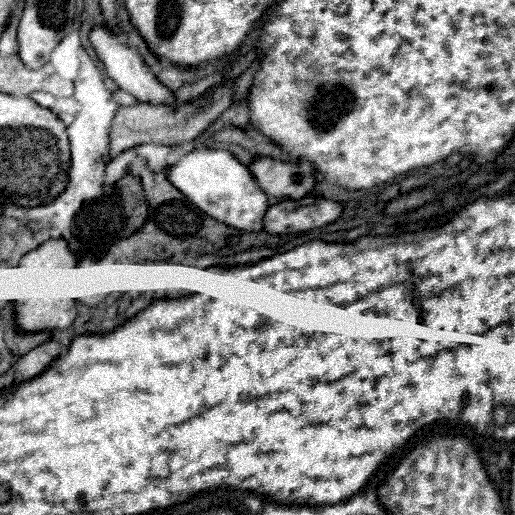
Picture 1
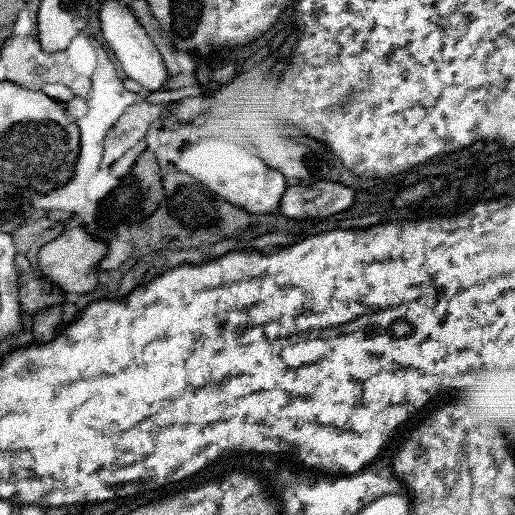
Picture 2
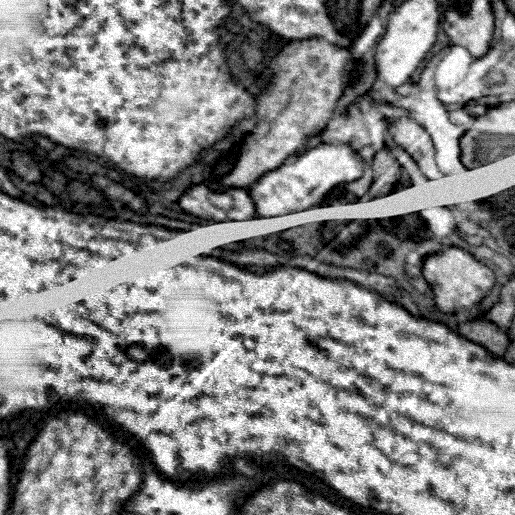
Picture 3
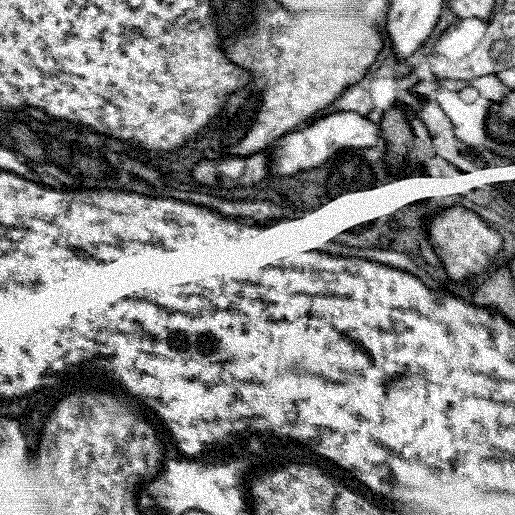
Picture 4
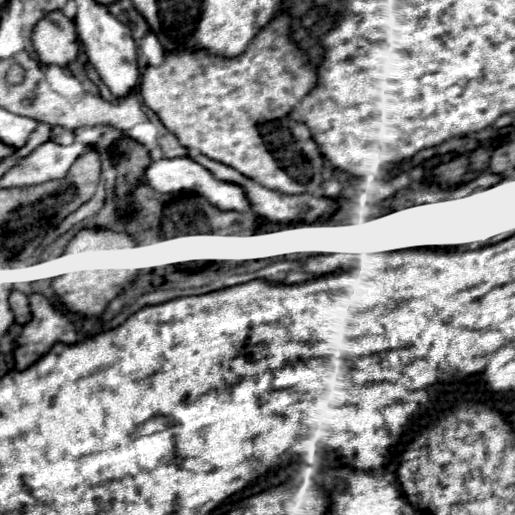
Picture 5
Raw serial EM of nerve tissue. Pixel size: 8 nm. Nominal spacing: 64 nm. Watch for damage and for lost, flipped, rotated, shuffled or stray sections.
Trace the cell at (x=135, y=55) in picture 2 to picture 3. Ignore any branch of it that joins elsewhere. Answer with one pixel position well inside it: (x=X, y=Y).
(x=410, y=31)

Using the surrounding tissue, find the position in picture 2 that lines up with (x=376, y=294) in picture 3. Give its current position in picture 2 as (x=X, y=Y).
(x=156, y=272)

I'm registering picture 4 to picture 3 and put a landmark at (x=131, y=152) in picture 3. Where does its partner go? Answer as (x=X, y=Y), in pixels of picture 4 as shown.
(x=138, y=129)

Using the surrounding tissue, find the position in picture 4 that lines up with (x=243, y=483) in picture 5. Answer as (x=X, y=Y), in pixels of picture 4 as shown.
(x=319, y=448)

